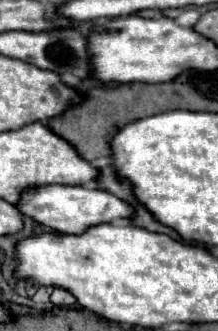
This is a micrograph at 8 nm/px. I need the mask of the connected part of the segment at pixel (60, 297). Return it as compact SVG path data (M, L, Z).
M53 290L51 294L51 304L53 306L73 306L75 304L75 298L71 298L71 294L67 294L65 290Z

